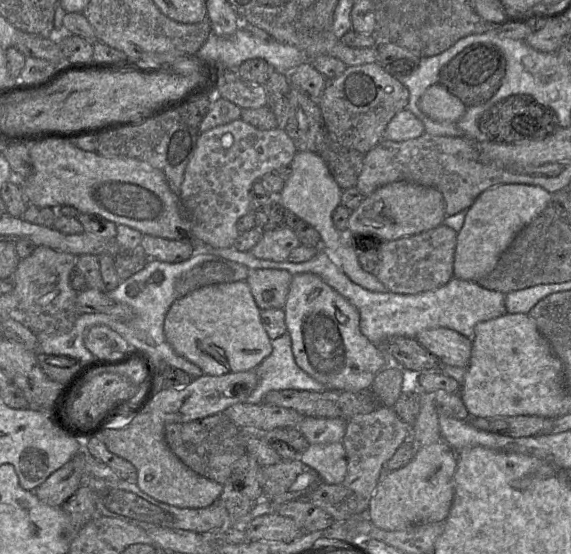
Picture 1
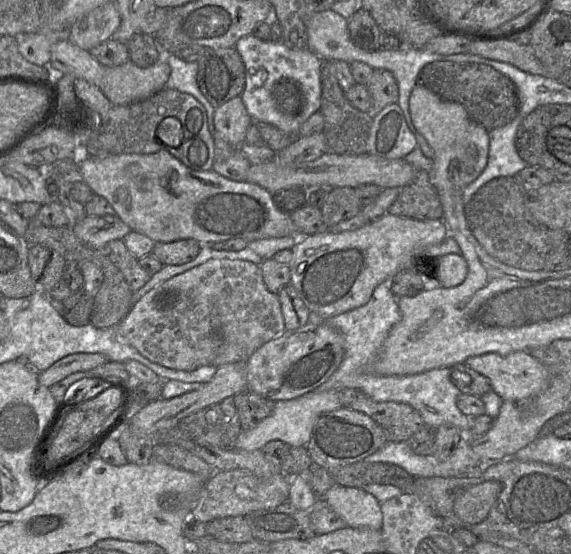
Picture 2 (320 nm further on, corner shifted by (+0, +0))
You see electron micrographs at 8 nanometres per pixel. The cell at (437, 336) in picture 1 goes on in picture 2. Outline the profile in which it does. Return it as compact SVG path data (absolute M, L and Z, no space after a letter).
M517 351L506 356L487 353L473 356L465 364L485 376L492 390L504 401L517 401L537 395L548 388L550 375L546 368L528 352Z

